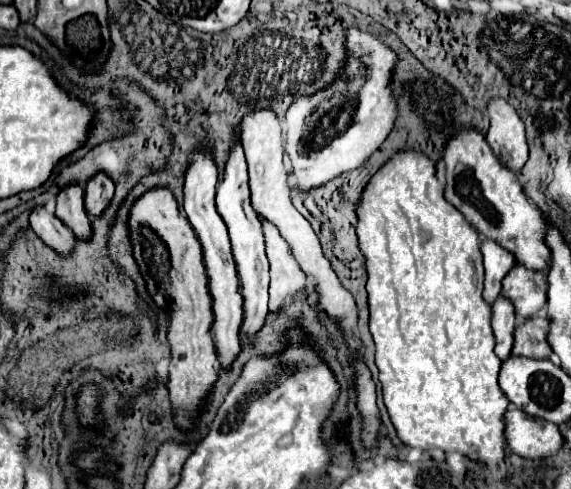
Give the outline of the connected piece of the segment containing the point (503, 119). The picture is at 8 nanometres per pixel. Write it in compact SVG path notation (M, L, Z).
M493 97L489 101L487 113L491 121L487 143L505 167L511 171L521 171L527 161L527 139L521 117L517 115L515 107L501 97Z

